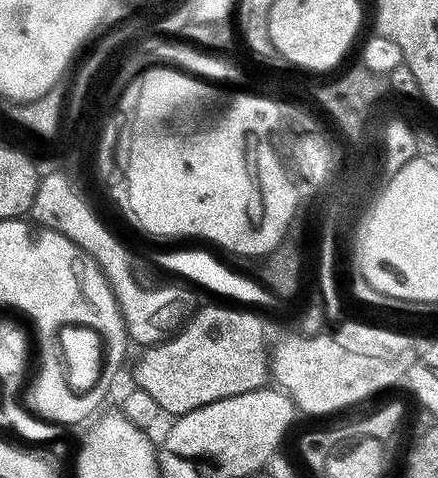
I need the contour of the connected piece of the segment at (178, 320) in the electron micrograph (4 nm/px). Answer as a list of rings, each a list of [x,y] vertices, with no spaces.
[[[55,172],[50,178],[41,174],[29,214],[36,225],[46,226],[67,236],[83,253],[99,263],[101,271],[109,279],[109,285],[113,287],[117,302],[121,305],[121,314],[125,317],[125,331],[129,333],[130,343],[137,345],[138,342],[139,347],[146,348],[172,337],[189,321],[199,306],[196,296],[189,291],[192,289],[185,284],[144,286],[133,271],[135,261],[132,253],[123,251],[123,246],[118,246],[110,237],[111,234],[106,233],[102,221],[96,220],[98,211],[85,199],[85,195],[84,189],[73,189],[69,177],[62,178]]]

